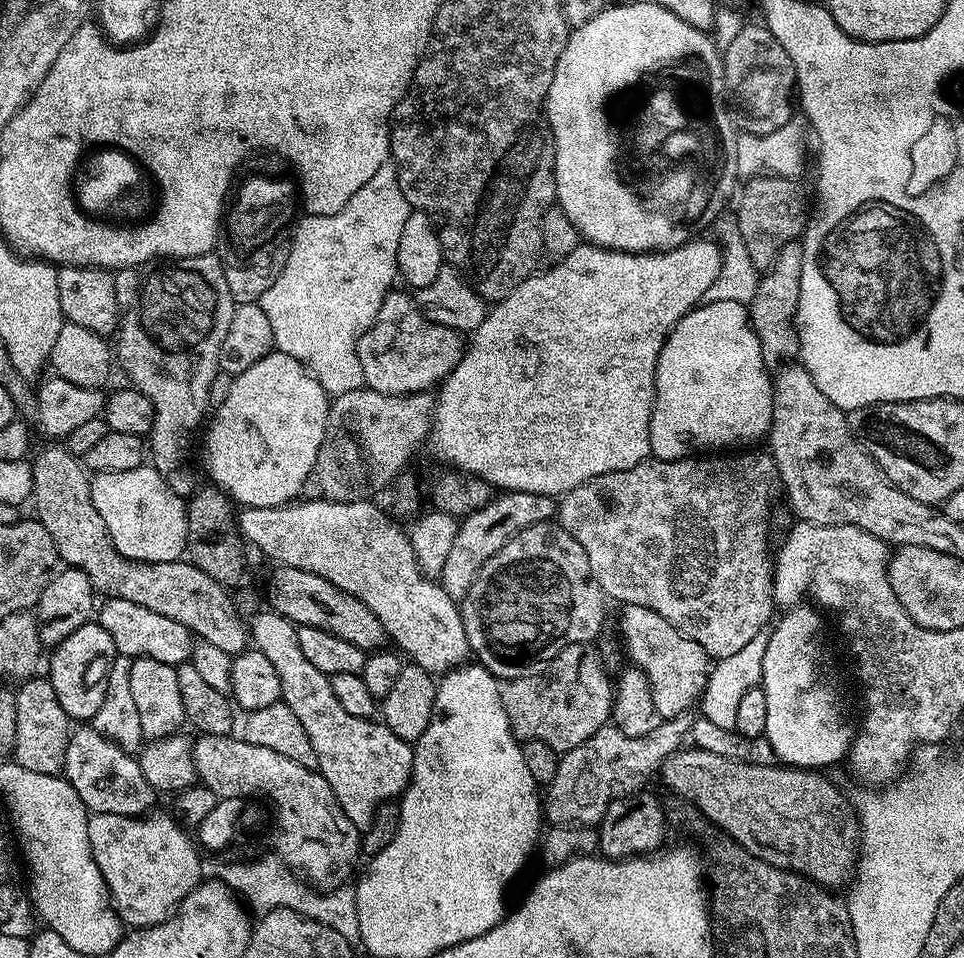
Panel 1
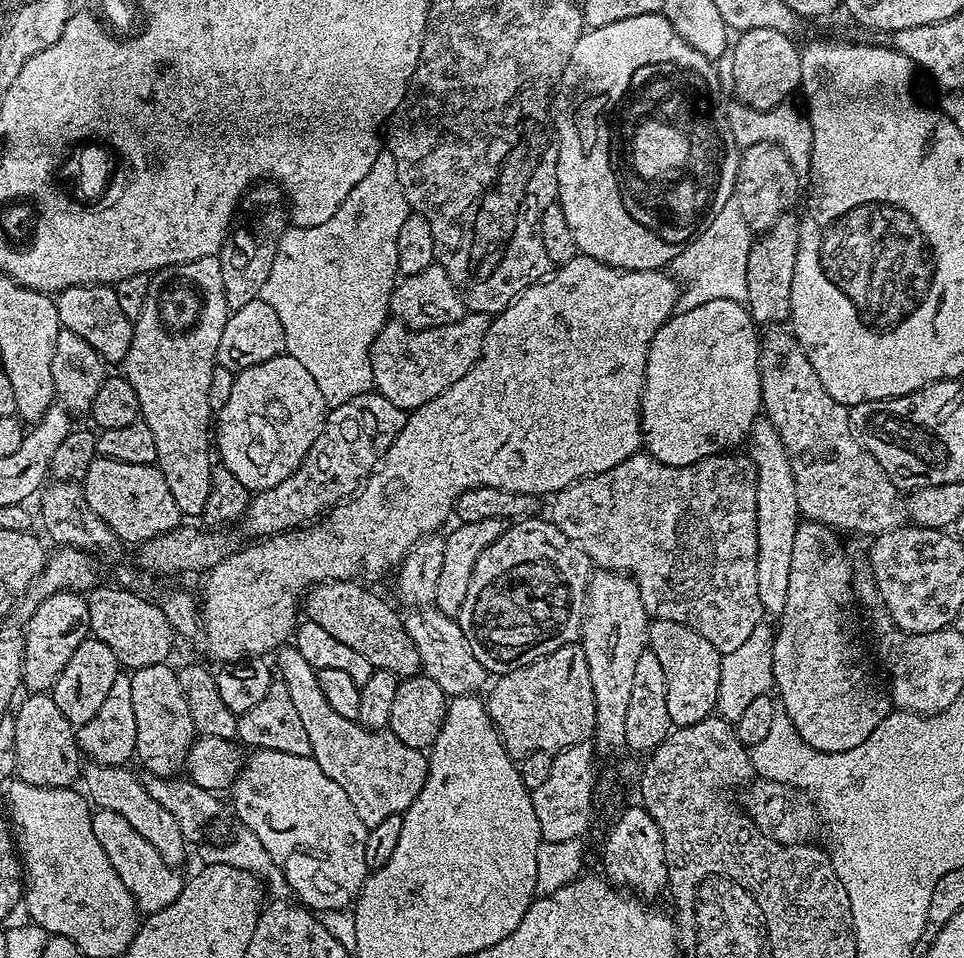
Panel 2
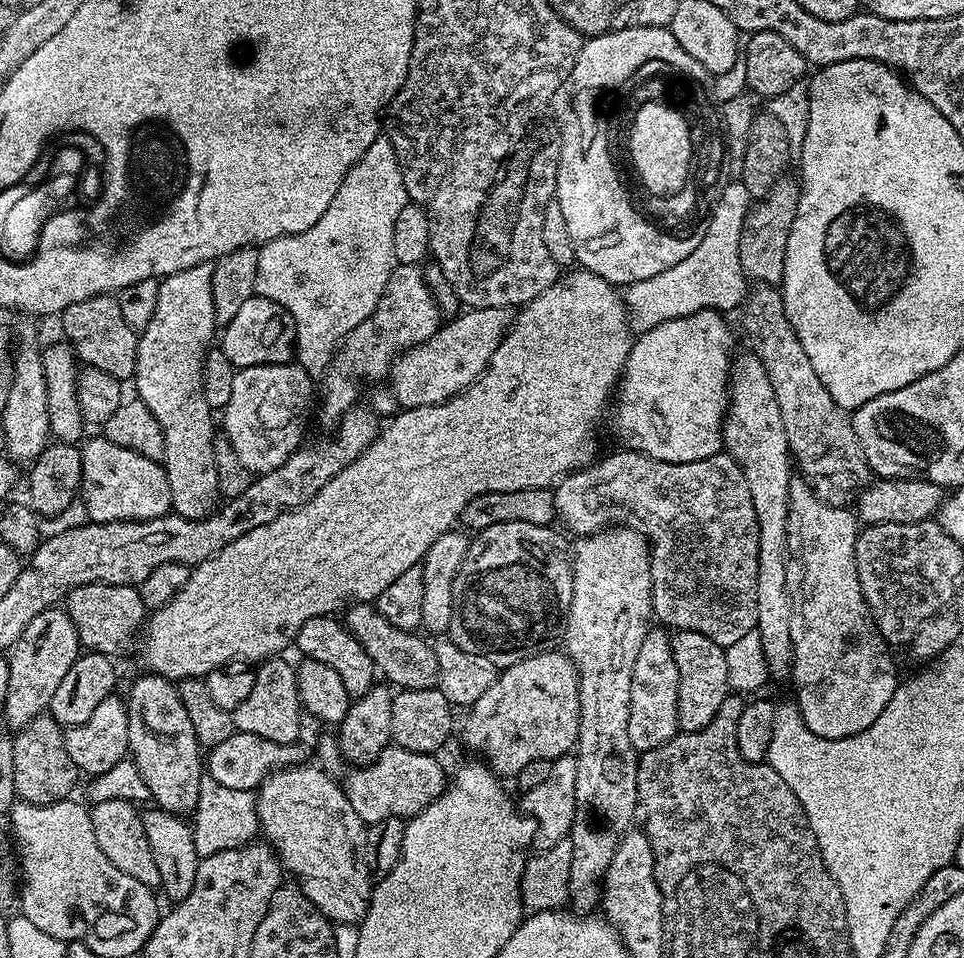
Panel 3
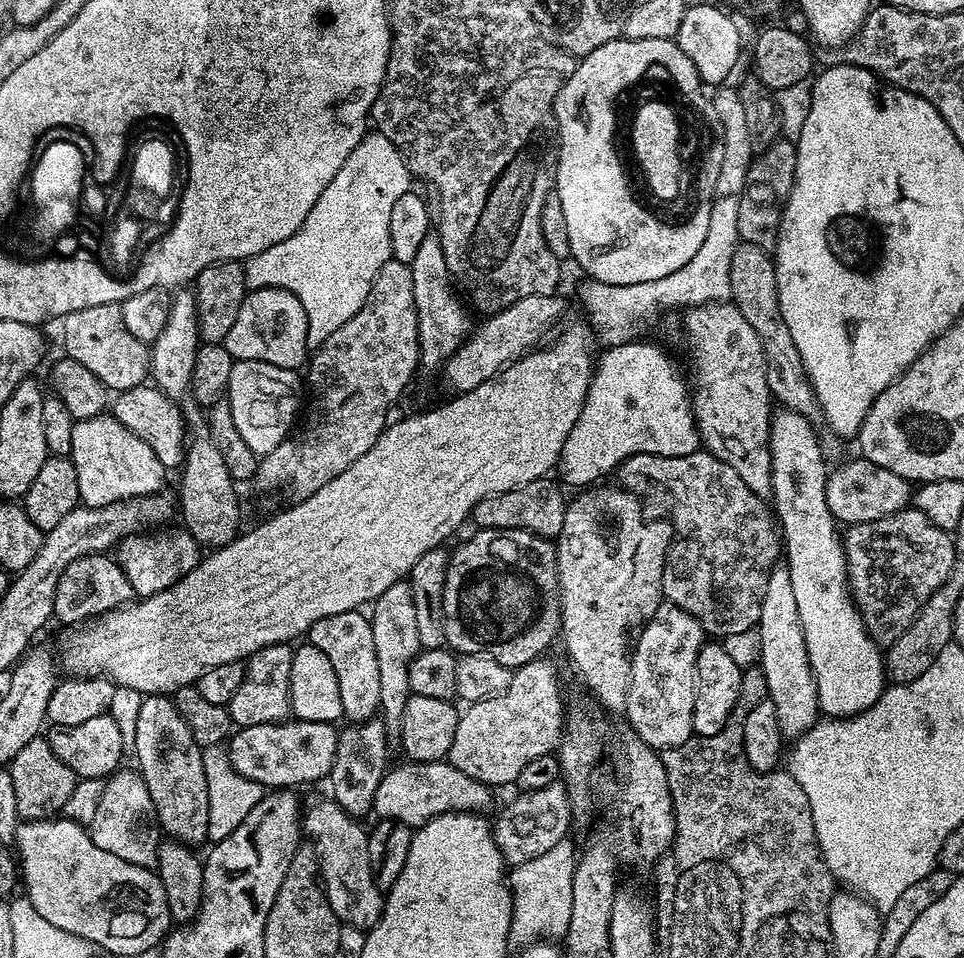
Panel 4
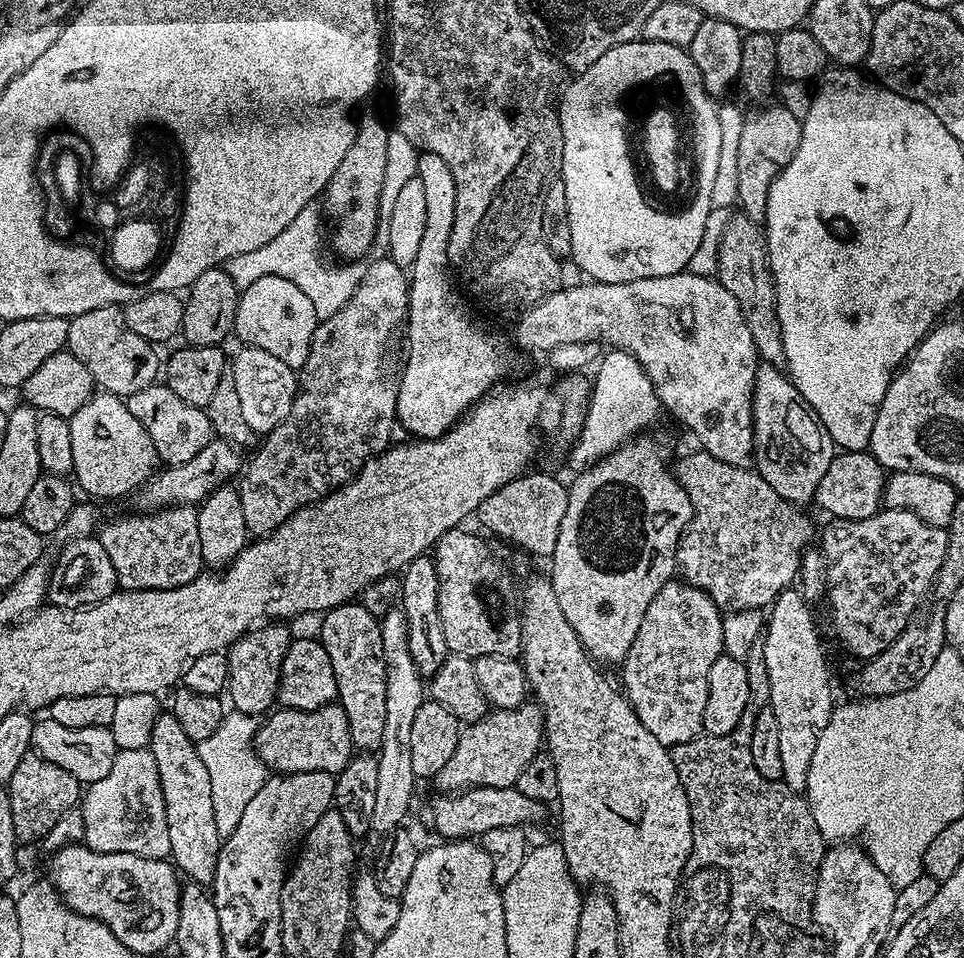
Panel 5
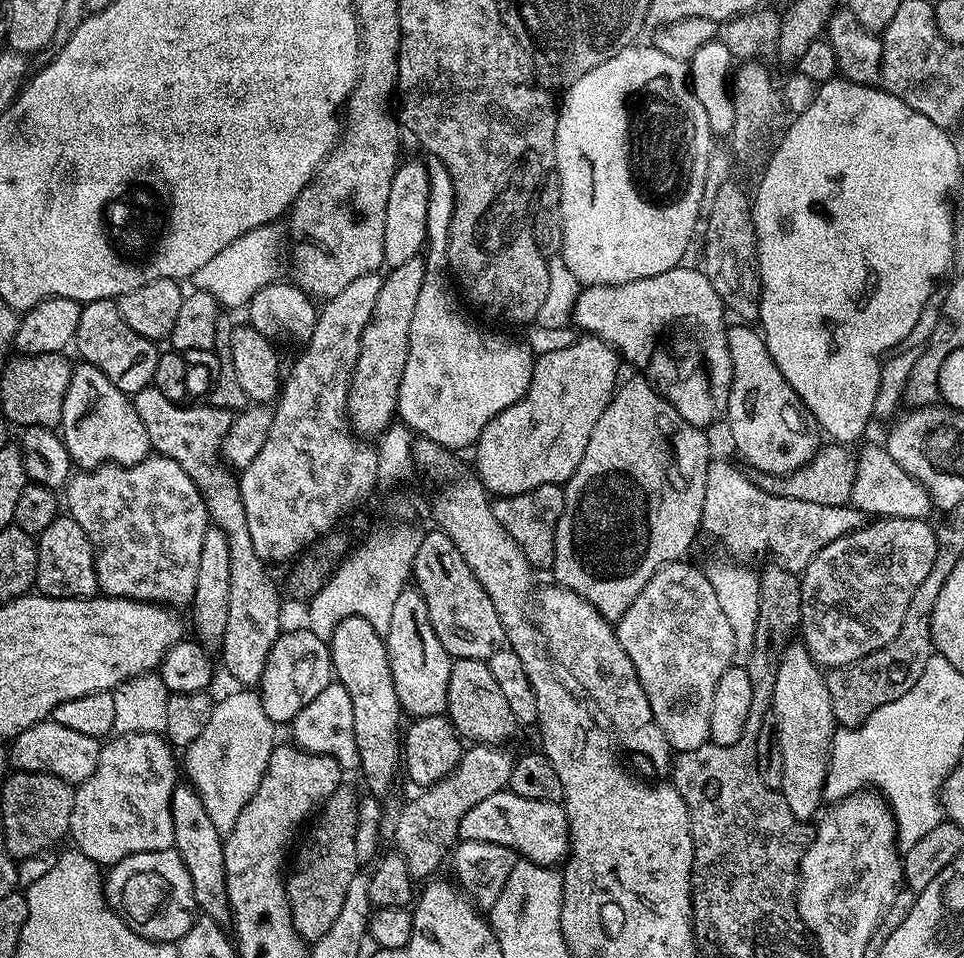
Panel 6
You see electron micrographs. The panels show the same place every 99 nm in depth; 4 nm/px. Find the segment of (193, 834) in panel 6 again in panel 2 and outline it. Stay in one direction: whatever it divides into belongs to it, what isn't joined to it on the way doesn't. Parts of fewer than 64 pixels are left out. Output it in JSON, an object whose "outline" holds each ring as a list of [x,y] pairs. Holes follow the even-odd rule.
{"outline":[[[165,662],[137,668],[131,673],[130,682],[134,719],[138,725],[135,759],[144,763],[145,773],[167,778],[175,777],[181,771],[192,741],[198,736],[194,718],[190,718],[190,706],[186,706],[186,694],[182,694],[182,686],[176,677],[177,669],[170,665]]]}

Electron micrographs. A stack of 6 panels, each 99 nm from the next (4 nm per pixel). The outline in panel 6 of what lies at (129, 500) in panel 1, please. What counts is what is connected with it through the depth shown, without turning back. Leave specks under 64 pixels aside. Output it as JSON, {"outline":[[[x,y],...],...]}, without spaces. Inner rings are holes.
{"outline":[[[83,362],[73,367],[58,428],[73,465],[80,470],[100,468],[103,464],[122,464],[129,468],[152,452],[146,426],[142,426],[142,418],[138,418],[132,396],[118,390],[102,370]]]}

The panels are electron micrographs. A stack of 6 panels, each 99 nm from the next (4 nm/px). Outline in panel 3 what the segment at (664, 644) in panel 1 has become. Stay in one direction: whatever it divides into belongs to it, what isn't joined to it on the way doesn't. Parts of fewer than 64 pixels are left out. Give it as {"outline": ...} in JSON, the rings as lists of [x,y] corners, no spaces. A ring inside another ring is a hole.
{"outline":[[[677,631],[672,648],[678,668],[678,728],[681,732],[700,732],[718,714],[718,706],[730,695],[726,674],[726,654],[718,642],[710,642],[706,634]]]}

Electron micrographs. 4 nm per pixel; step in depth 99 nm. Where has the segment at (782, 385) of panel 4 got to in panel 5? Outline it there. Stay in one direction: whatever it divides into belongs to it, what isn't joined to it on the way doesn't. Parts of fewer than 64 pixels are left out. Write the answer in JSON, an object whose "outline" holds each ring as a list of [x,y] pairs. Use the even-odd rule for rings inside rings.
{"outline":[[[743,214],[731,217],[717,248],[715,275],[722,286],[738,298],[738,306],[750,326],[756,355],[765,364],[783,369],[786,365],[786,350],[782,346],[782,326],[776,313],[776,287],[768,261],[768,243],[764,241],[764,229],[757,221]]]}

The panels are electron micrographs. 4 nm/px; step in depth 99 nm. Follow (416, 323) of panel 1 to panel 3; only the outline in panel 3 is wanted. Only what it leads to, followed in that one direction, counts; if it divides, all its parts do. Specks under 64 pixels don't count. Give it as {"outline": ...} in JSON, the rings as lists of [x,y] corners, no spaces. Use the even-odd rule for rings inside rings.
{"outline":[[[470,308],[461,311],[461,313],[461,316],[454,317],[449,324],[441,323],[437,327],[436,333],[430,338],[426,338],[426,342],[408,348],[392,361],[390,373],[392,392],[396,395],[396,400],[400,403],[401,409],[441,404],[470,387],[486,370],[494,350],[498,350],[502,338],[512,327],[514,319],[514,312],[511,308]]]}

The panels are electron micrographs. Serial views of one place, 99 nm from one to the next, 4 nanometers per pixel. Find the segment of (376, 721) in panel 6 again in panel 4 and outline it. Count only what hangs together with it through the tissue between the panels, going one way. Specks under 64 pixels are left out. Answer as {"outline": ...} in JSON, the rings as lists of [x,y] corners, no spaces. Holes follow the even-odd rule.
{"outline":[[[360,610],[330,614],[330,618],[322,618],[314,622],[314,626],[310,626],[306,640],[307,643],[318,646],[318,650],[322,650],[322,654],[326,654],[326,658],[330,658],[330,663],[334,665],[334,674],[338,674],[338,690],[342,693],[344,716],[352,722],[373,719],[380,712],[380,699],[378,698],[378,654],[374,650],[374,630],[371,619]]]}

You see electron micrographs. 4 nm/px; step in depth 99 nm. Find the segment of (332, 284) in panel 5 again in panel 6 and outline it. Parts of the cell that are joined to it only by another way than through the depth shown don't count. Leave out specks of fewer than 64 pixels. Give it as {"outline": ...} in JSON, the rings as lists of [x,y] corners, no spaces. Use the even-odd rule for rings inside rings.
{"outline":[[[279,223],[267,224],[247,232],[242,238],[230,242],[226,250],[214,254],[202,270],[198,270],[190,277],[191,283],[199,291],[210,293],[225,309],[243,309],[266,285],[273,283],[280,272],[280,267],[286,264],[286,232],[280,229]],[[285,240],[285,248],[284,248]]]}

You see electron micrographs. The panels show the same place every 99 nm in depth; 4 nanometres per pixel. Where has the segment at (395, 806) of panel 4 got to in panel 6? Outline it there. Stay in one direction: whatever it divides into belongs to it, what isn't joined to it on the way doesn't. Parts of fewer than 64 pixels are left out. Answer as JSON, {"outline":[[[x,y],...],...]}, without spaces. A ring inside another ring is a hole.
{"outline":[[[505,790],[482,798],[478,806],[466,810],[466,818],[460,820],[459,839],[498,842],[498,846],[514,850],[527,863],[556,866],[568,855],[568,815],[561,801],[522,798],[522,794]]]}

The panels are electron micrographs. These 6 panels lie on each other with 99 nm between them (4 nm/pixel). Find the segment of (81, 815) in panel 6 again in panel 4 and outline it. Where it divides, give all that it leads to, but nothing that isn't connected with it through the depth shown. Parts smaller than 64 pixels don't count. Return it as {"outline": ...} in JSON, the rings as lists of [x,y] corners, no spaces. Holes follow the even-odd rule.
{"outline":[[[117,770],[107,777],[98,810],[90,825],[92,841],[94,846],[106,850],[106,854],[118,854],[118,858],[134,866],[155,869],[162,843],[162,829],[156,819],[154,802],[139,771],[124,771]]]}

